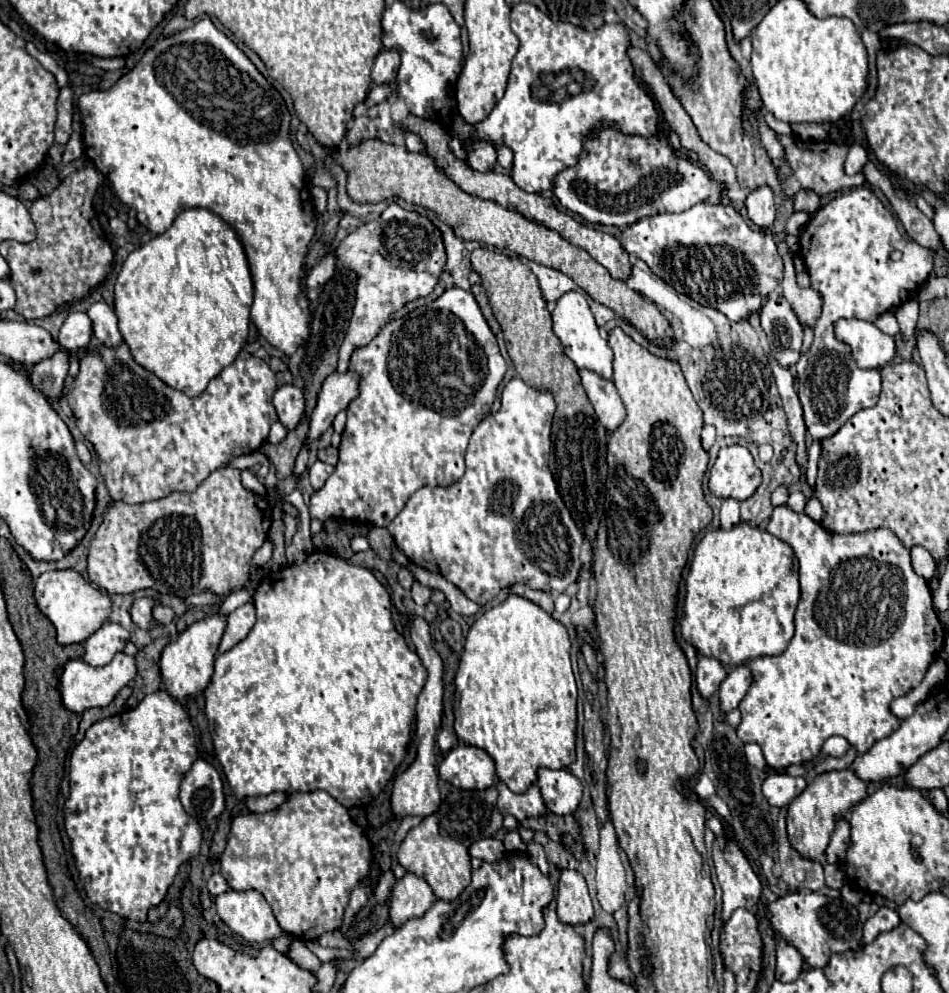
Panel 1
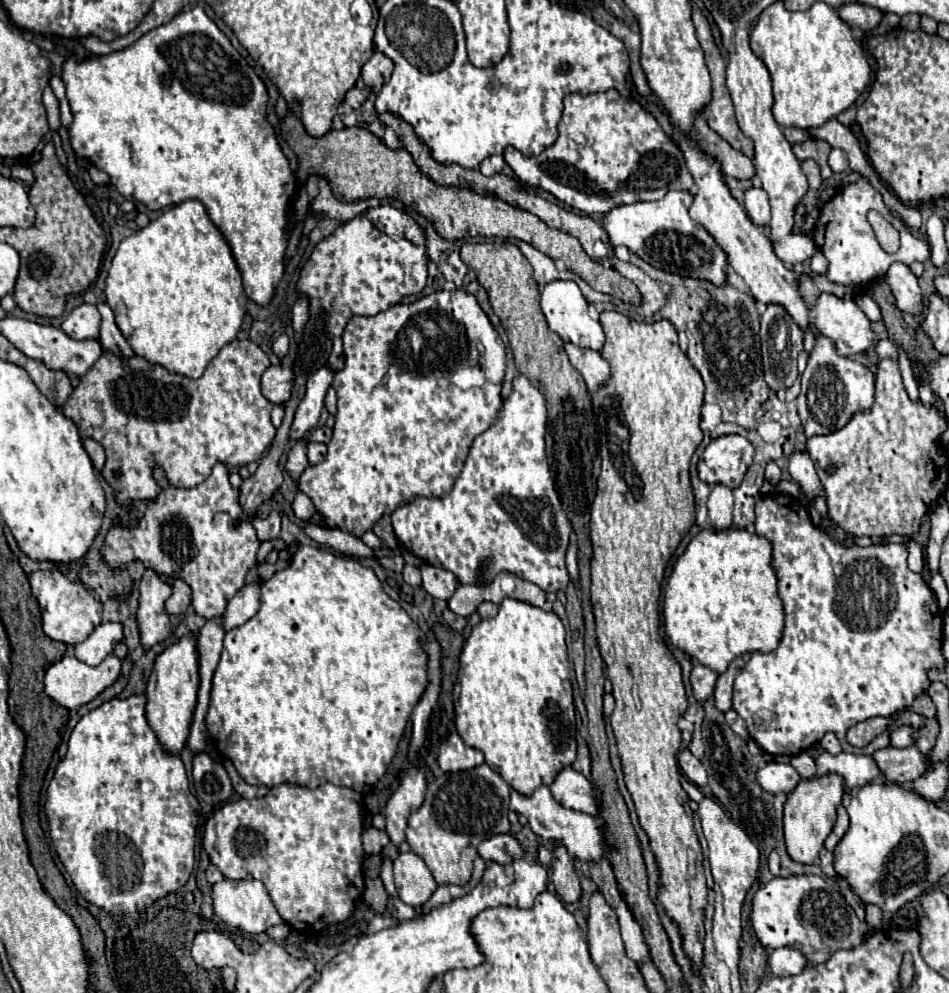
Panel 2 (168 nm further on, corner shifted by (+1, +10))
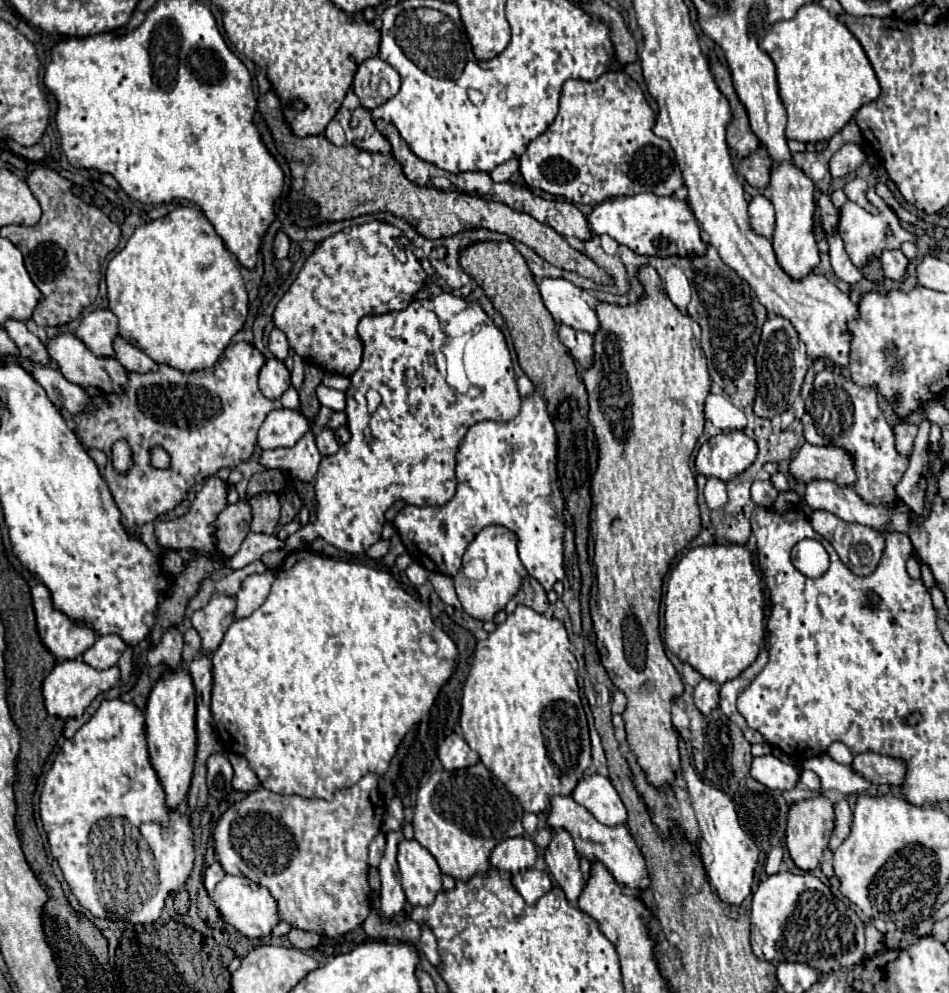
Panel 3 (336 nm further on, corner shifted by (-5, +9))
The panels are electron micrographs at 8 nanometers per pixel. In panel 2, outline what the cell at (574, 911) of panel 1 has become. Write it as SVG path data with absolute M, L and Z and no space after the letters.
M556 845L552 851L552 883L556 887L556 893L566 903L574 903L582 897L580 879L574 861L564 849L564 845Z

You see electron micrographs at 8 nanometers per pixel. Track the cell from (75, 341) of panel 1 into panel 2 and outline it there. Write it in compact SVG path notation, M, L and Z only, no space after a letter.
M80 305L76 307L66 321L62 323L62 329L72 339L98 339L100 331L100 313L96 305Z

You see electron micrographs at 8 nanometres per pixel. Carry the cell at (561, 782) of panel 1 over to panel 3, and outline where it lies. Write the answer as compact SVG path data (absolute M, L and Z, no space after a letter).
M600 774L582 778L576 784L572 798L578 804L582 804L598 822L606 826L616 826L626 822L626 808L618 792L610 784L610 780Z

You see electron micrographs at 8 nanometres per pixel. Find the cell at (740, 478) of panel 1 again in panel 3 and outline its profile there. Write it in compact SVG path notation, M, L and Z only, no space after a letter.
M744 432L718 434L710 438L696 456L696 470L724 482L742 474L758 456L758 446Z

